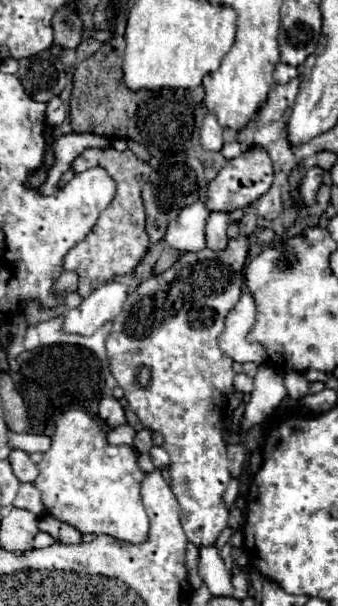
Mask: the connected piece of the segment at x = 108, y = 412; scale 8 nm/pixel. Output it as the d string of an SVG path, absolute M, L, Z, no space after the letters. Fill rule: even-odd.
M103 398L99 402L99 418L103 422L107 422L109 428L119 428L119 426L125 426L127 420L125 420L125 412L121 408L121 404L115 400L115 398Z

